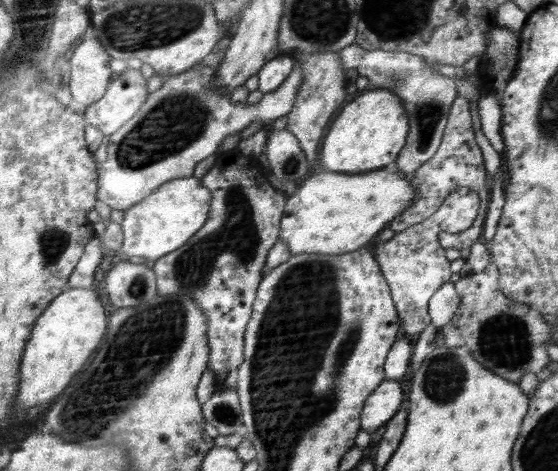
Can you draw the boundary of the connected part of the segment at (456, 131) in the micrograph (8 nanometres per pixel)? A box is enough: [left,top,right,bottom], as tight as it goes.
[391,96,495,250]

